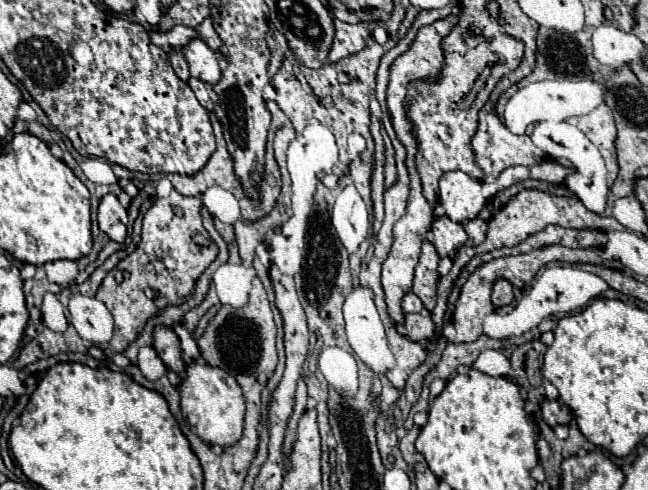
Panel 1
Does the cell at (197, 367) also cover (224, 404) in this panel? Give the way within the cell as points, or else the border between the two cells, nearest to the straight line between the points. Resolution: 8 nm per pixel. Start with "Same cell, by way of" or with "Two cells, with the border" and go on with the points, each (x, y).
Same cell, by way of (200, 385)

